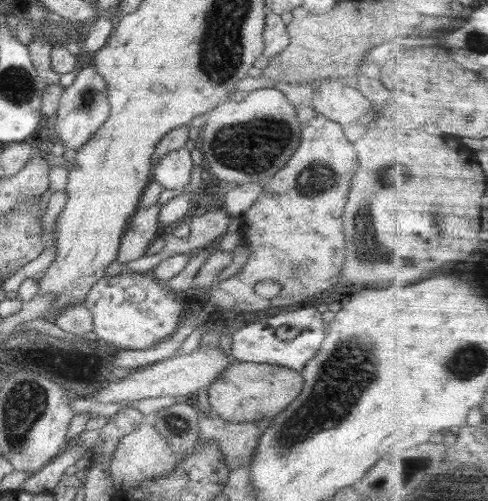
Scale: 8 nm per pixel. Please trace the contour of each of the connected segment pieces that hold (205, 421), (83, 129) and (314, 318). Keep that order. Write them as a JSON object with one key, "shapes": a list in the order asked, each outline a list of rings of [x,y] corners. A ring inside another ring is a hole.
{"shapes":[[[[195,401],[193,405],[200,416],[198,426],[200,426],[202,440],[219,441],[221,454],[227,458],[229,470],[238,466],[249,469],[251,457],[258,445],[258,438],[261,436],[260,428],[254,422],[229,423],[220,418],[212,407],[206,412],[201,412],[196,407]]],[[[93,66],[80,70],[74,82],[64,89],[54,117],[54,132],[60,138],[66,151],[77,152],[108,119],[109,105],[106,82]]],[[[302,308],[262,318],[260,322],[240,328],[232,334],[230,350],[238,361],[280,365],[301,372],[306,362],[316,356],[316,350],[322,346],[324,338],[326,338],[326,322],[322,320],[322,314],[314,308]],[[280,326],[297,327],[303,331],[292,340],[281,340],[274,335]]]]}

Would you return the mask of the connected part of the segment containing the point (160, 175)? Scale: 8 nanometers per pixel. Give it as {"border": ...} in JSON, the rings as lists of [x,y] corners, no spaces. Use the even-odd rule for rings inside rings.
{"border":[[[182,147],[158,159],[158,163],[151,169],[150,180],[156,180],[165,189],[180,190],[188,186],[192,168],[194,168],[194,163],[190,158],[190,151]]]}

